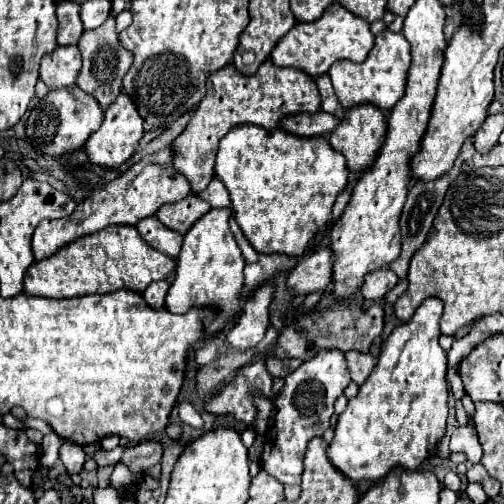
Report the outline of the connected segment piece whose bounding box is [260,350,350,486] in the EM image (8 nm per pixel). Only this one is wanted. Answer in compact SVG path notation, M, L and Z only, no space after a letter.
M338 350L318 352L318 356L304 362L296 372L286 376L286 384L274 400L274 424L266 434L262 450L260 464L266 474L282 484L300 484L306 446L314 436L322 436L326 432L326 428L330 426L330 416L334 414L334 402L344 394L348 384L350 372L344 354Z

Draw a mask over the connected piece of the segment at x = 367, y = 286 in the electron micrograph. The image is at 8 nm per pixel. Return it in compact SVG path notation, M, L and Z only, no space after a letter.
M378 268L364 276L362 284L362 296L366 300L382 300L384 294L388 294L398 282L398 276L390 268Z

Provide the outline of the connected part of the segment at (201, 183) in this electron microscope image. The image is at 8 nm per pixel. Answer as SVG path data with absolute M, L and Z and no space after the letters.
M272 60L260 66L254 76L240 74L234 64L214 72L208 80L208 92L200 102L194 118L186 130L172 142L174 170L180 172L192 188L192 194L200 194L208 182L214 178L214 158L218 152L218 142L228 134L230 128L238 124L256 124L262 128L278 128L284 116L294 116L302 112L318 112L320 94L312 76L298 68L278 68Z

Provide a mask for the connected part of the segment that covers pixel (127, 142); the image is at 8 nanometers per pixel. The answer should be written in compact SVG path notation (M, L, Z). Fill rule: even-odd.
M120 94L118 100L108 110L104 110L102 126L88 138L88 142L84 146L88 162L94 166L116 170L120 164L124 164L134 154L134 150L144 134L142 124L144 124L144 120L138 116L138 110L134 108L132 100L126 94Z

